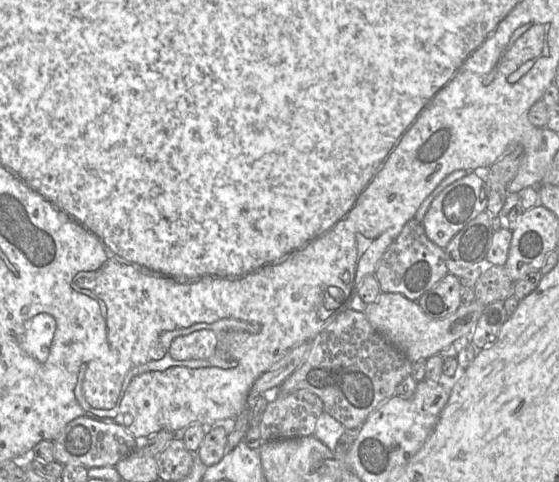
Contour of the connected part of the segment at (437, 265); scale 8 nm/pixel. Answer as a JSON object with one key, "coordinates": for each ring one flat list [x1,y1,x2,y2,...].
{"coordinates":[[413,217,384,252,375,276,383,293,400,293,410,300,417,301,448,273,444,249,428,239,422,222]]}

